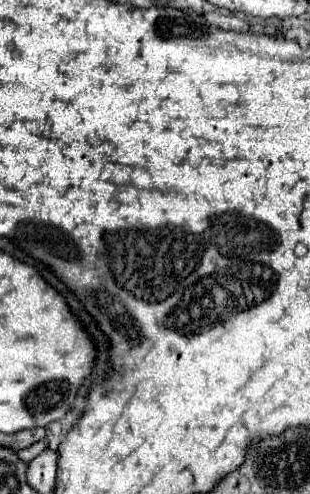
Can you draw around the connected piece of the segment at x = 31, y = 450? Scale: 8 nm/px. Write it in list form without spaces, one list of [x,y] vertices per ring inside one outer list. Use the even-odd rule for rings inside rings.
[[[41,439],[41,441],[37,441],[37,443],[33,443],[31,447],[27,447],[27,449],[21,449],[17,455],[19,455],[19,459],[23,459],[25,463],[29,463],[31,459],[35,459],[43,449],[47,449],[49,447],[49,443],[47,443],[47,439]]]

